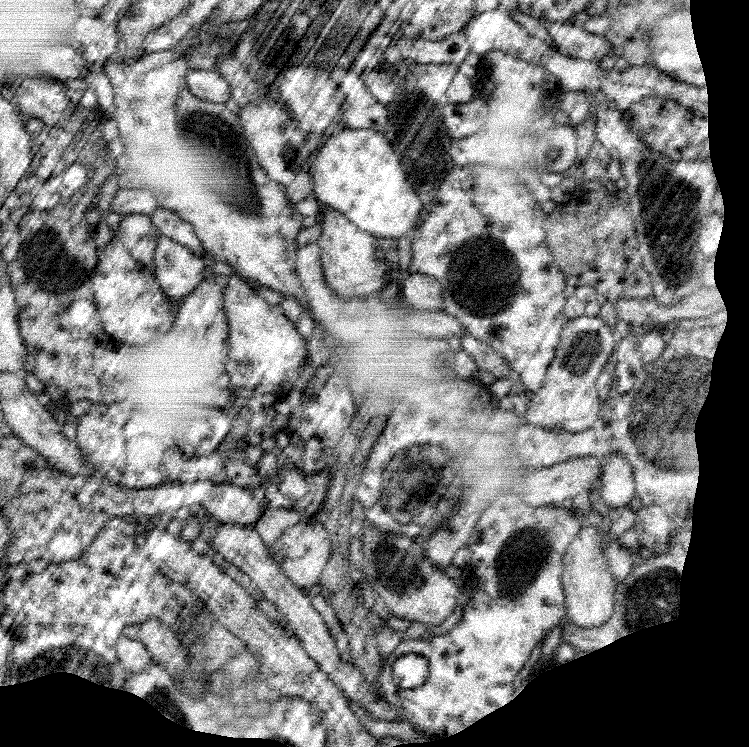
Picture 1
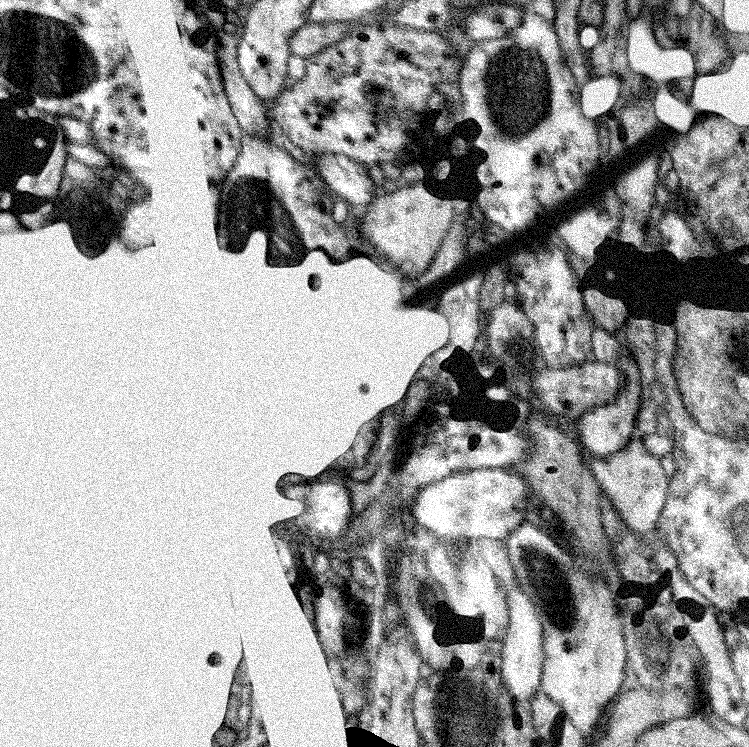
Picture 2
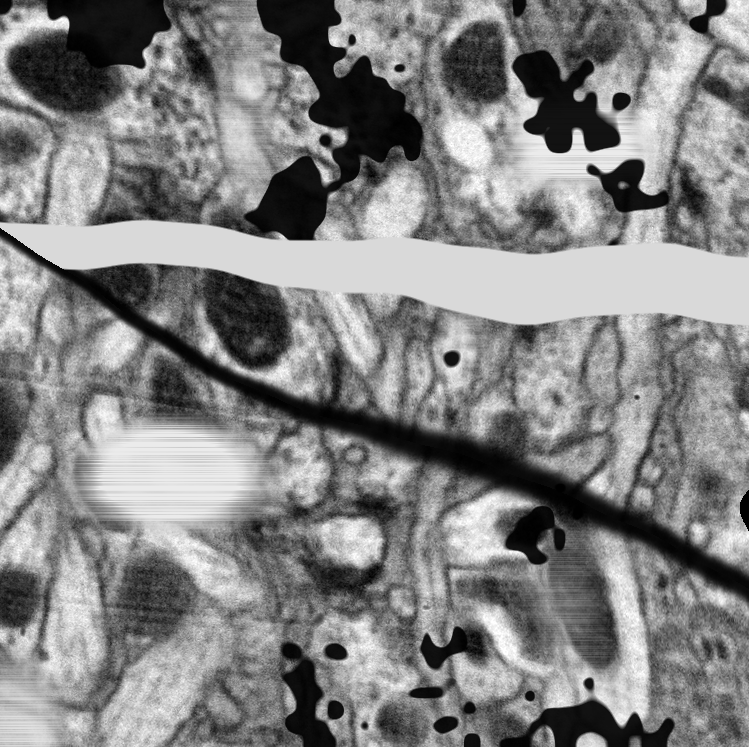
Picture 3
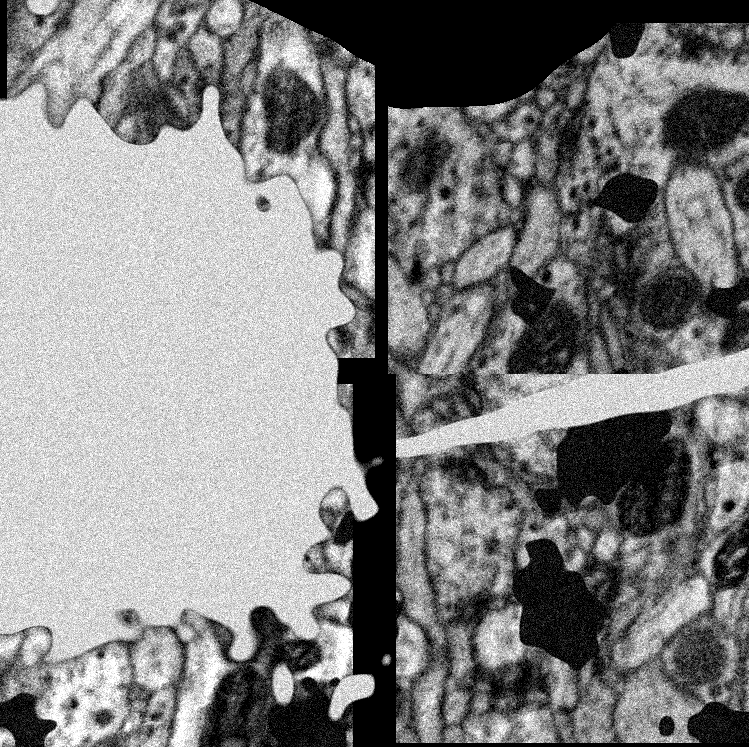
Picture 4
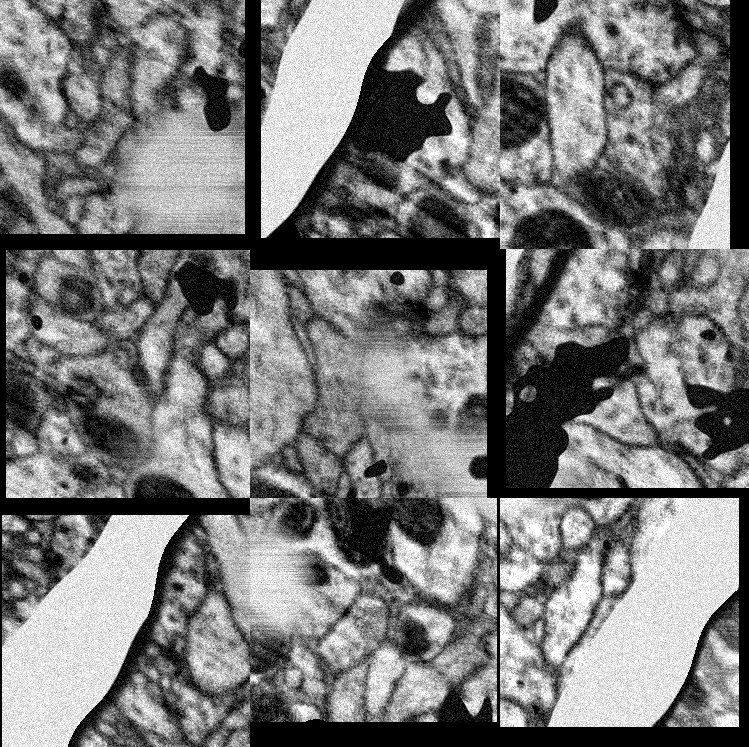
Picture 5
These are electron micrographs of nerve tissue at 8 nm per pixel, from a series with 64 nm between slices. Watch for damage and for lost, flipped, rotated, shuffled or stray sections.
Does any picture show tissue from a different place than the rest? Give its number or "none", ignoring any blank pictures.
1

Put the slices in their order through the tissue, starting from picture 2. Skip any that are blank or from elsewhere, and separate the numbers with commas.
2, 3, 4, 5

